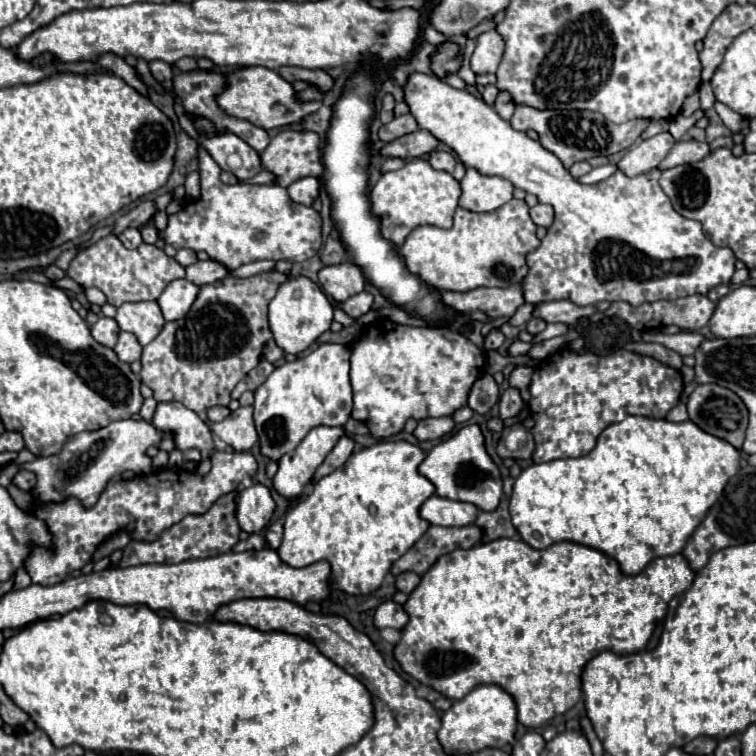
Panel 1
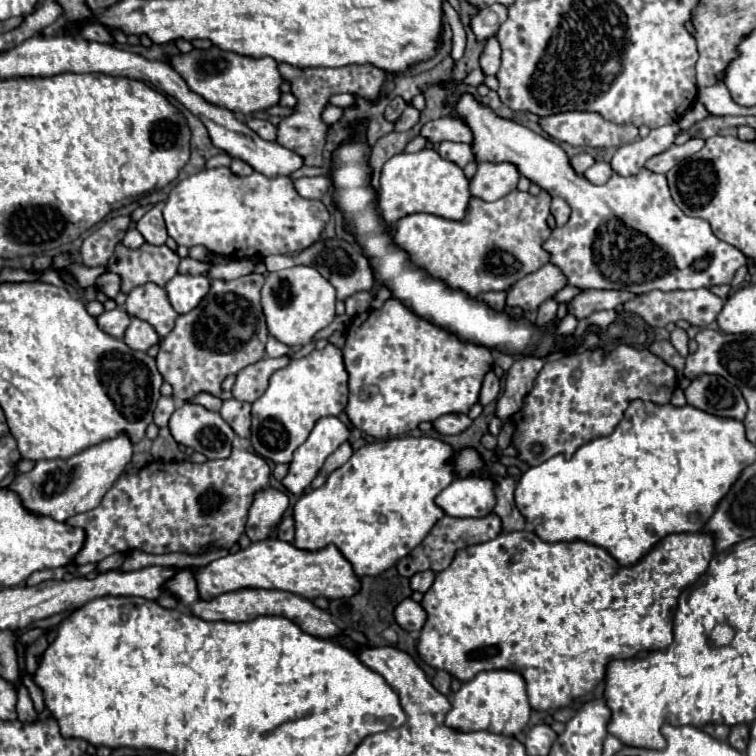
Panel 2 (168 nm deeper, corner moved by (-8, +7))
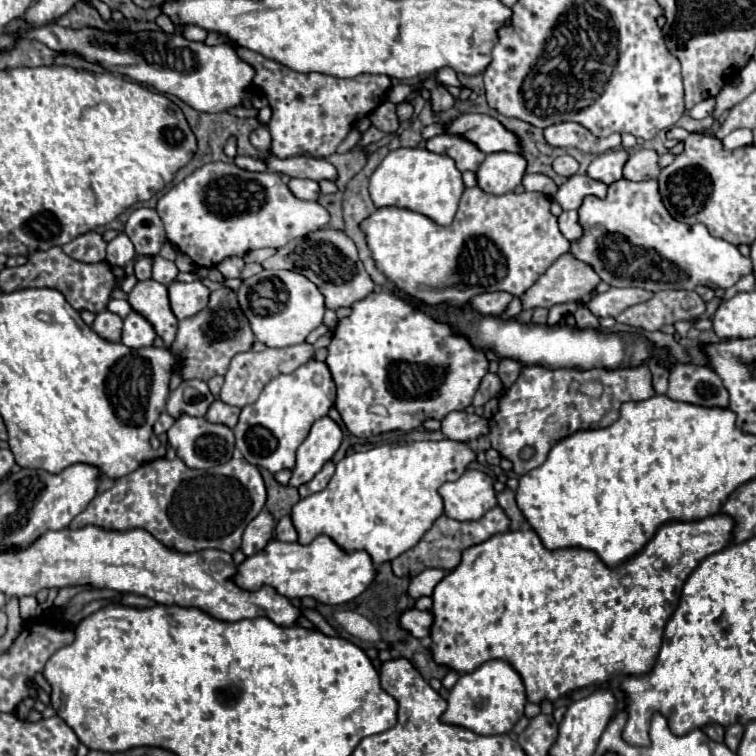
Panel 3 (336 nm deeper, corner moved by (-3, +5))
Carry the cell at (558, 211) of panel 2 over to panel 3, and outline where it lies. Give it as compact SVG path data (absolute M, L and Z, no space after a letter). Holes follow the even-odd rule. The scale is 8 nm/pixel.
M562 211L558 217L558 227L568 241L574 241L574 239L578 239L578 235L582 235L582 227L578 227L576 211Z

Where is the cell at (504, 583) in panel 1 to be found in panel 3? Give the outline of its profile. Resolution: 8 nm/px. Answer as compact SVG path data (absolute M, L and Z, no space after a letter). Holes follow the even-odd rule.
M722 513L694 523L662 525L638 555L614 569L588 549L568 547L550 551L532 529L498 533L484 543L468 547L460 565L448 571L434 587L432 657L438 665L446 665L456 673L472 673L490 659L502 659L520 673L530 703L554 703L570 691L602 685L620 673L642 675L656 663L664 625L678 605L678 595L688 575L700 561L730 543L732 527L734 521Z

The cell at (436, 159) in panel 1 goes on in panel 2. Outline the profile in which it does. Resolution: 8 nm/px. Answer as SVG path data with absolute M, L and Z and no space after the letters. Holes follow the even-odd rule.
M443 141L439 145L439 155L447 161L453 161L457 163L461 169L469 163L469 161L475 161L475 155L473 155L473 149L471 145L467 143L453 143L453 141Z

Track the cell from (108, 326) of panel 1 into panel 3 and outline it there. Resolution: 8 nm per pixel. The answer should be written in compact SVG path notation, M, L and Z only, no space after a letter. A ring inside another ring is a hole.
M102 311L102 313L96 315L96 321L92 323L92 329L94 329L100 337L118 343L118 341L120 341L120 333L122 333L122 319L120 319L116 313Z

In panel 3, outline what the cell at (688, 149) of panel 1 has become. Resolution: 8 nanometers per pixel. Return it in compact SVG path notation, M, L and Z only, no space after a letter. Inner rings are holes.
M640 149L634 153L624 167L624 177L630 181L644 181L650 177L660 175L660 165L658 165L658 153L652 149Z

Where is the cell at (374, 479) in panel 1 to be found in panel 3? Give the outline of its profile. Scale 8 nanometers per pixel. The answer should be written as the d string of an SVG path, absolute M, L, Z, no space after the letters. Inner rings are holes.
M450 439L404 441L352 453L336 465L336 473L332 475L324 491L304 497L292 507L292 523L298 531L298 543L308 545L318 535L328 535L346 553L366 551L372 557L374 565L394 561L398 555L414 547L414 543L418 543L418 539L422 539L422 535L442 515L444 505L438 495L438 487L448 481L456 481L466 471L468 463L474 461L474 457L476 455L468 443Z

